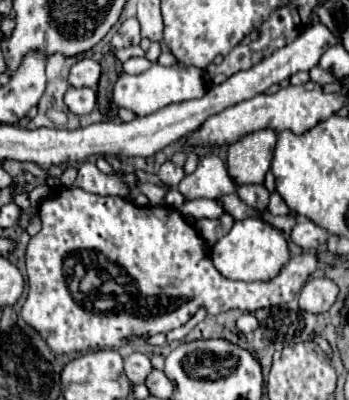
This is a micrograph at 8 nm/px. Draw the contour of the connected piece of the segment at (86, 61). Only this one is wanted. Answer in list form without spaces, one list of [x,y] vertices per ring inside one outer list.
[[[82,58],[72,66],[68,82],[72,86],[76,86],[76,88],[88,86],[88,88],[96,90],[98,78],[100,78],[100,64],[96,60],[92,60],[92,58]]]

